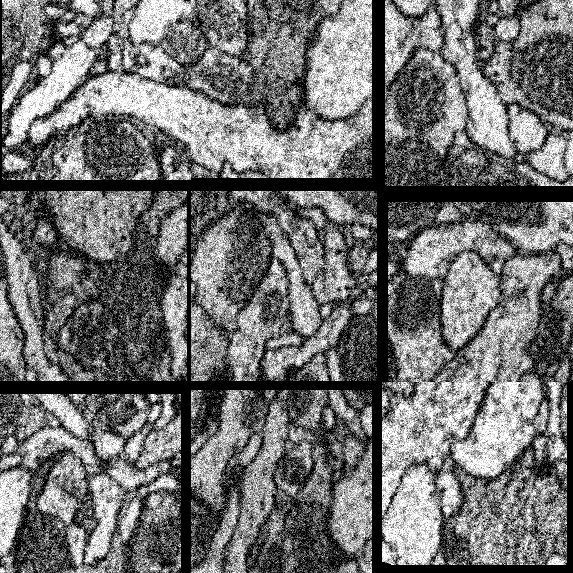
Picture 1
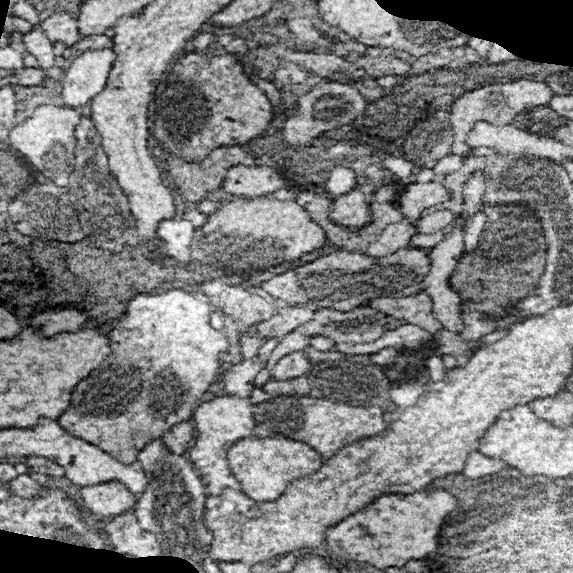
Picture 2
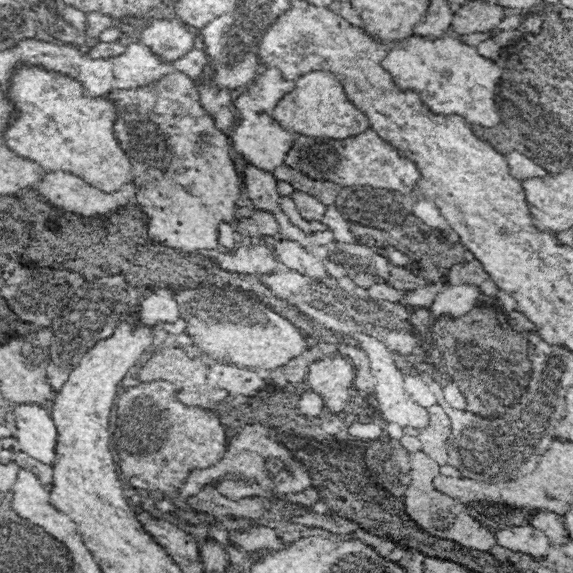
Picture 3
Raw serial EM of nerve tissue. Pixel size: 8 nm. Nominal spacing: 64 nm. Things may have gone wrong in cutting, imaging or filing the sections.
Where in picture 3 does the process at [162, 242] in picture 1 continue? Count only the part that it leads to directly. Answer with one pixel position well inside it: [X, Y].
[233, 379]

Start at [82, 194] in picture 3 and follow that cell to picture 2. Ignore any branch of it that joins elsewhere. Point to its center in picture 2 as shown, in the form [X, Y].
[71, 319]

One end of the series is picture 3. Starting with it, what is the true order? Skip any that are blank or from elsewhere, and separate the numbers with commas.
3, 2, 1

